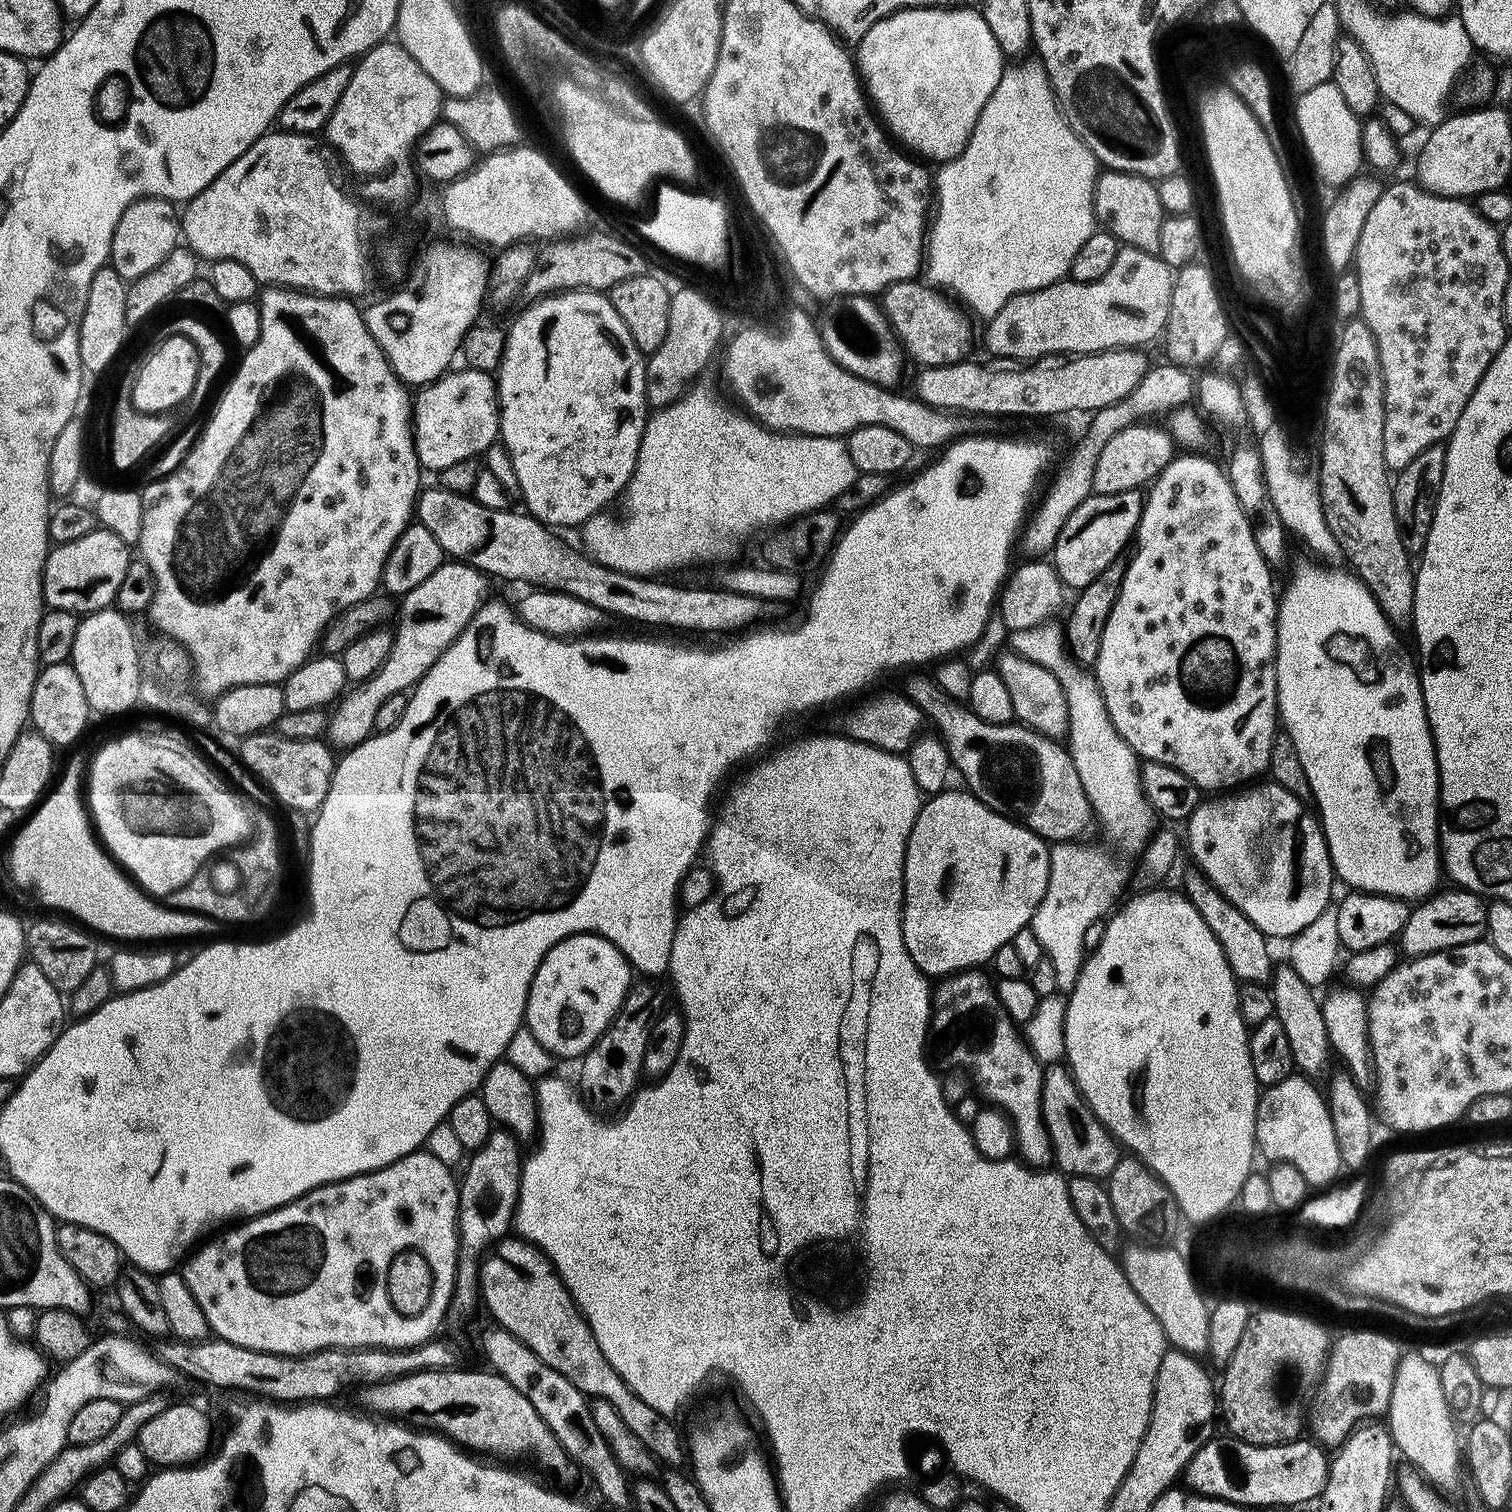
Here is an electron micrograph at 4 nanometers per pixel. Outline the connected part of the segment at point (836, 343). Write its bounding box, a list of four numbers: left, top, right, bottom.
[818,296,906,388]

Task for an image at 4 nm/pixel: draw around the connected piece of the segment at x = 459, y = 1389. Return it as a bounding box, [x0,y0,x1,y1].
[363,1368,570,1472]

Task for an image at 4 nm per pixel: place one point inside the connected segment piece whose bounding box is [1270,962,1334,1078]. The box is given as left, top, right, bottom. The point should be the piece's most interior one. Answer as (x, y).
(1295, 1005)

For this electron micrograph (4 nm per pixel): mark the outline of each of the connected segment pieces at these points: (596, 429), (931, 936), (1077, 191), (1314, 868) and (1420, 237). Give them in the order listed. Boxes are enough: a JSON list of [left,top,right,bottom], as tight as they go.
[[495,292,650,529],[903,789,1051,978],[926,59,1098,318],[1186,782,1333,938],[1354,183,1510,470]]

